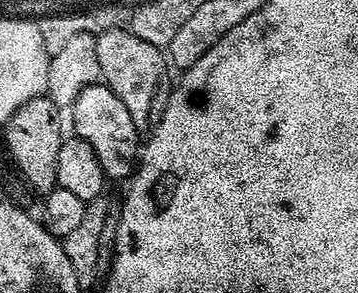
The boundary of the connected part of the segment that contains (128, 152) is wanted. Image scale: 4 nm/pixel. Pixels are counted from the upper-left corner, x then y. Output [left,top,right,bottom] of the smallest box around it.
[73,81,139,180]

